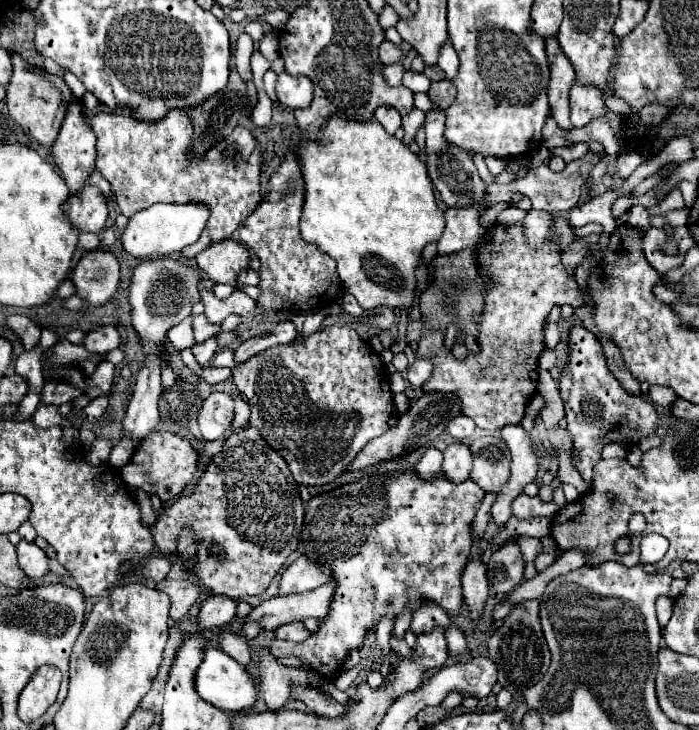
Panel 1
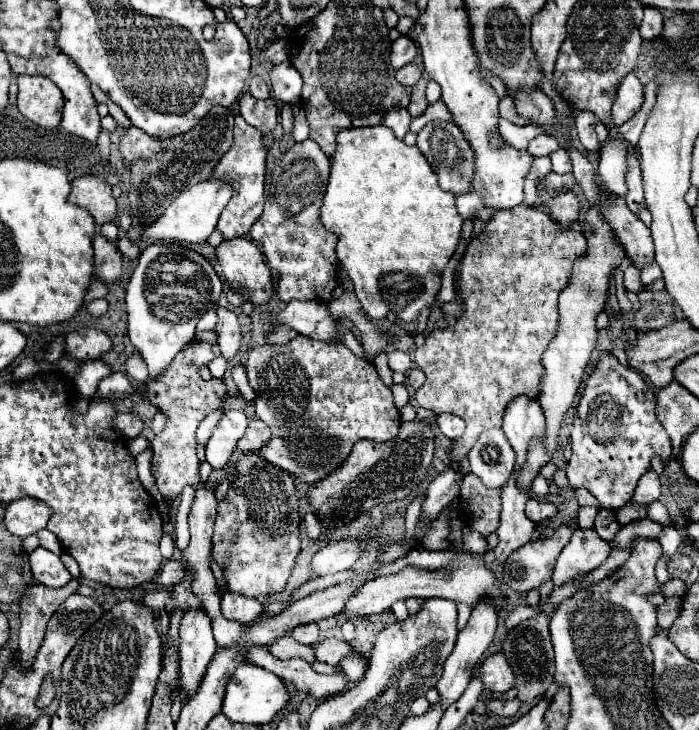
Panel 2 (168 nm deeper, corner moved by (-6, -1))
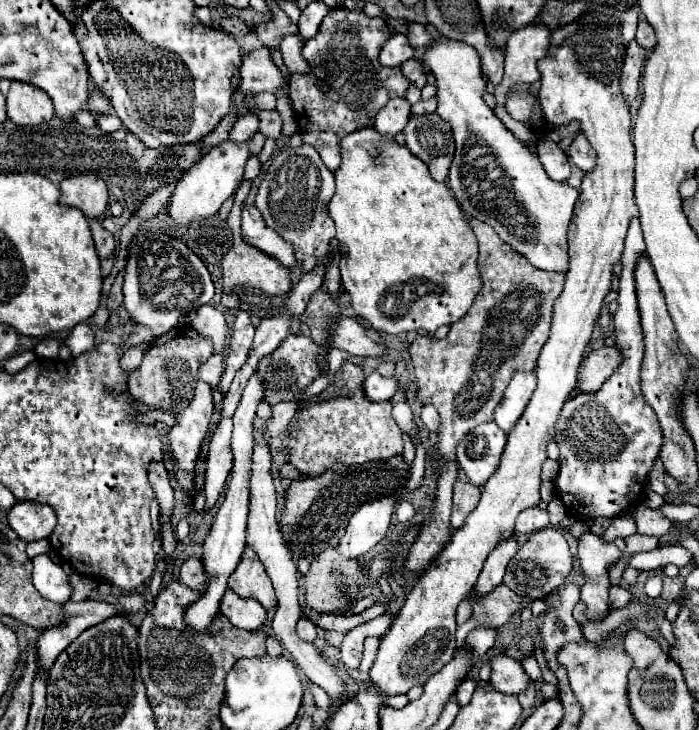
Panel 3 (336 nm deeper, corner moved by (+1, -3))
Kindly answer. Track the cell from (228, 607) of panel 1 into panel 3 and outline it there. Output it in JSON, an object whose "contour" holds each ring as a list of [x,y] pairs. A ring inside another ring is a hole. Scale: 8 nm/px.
{"contour":[[[230,588],[226,590],[222,602],[220,602],[220,612],[232,622],[236,628],[244,630],[258,630],[266,624],[266,608],[254,600],[254,598],[242,598]]]}

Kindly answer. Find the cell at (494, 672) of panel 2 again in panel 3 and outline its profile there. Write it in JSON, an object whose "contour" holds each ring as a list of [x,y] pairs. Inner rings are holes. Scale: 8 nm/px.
{"contour":[[[502,654],[492,656],[490,666],[492,666],[490,684],[502,694],[520,694],[532,682],[532,678],[524,672],[522,664],[510,656],[502,656]]]}

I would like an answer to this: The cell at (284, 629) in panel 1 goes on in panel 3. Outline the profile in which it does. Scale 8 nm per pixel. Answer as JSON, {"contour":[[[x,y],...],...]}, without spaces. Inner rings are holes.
{"contour":[[[300,618],[300,620],[298,620],[296,632],[298,632],[298,636],[300,636],[304,642],[314,642],[314,638],[316,638],[316,626],[314,626],[308,618]]]}

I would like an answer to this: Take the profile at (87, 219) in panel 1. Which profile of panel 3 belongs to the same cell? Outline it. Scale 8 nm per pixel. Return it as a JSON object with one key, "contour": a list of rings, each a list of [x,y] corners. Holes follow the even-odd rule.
{"contour":[[[94,174],[64,178],[60,192],[60,204],[80,208],[88,218],[100,218],[108,208],[108,188]]]}

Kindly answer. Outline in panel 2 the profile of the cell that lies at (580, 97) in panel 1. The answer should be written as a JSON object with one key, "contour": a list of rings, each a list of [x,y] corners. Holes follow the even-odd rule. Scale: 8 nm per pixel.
{"contour":[[[581,110],[575,116],[575,128],[577,128],[579,140],[587,152],[601,148],[601,144],[597,142],[597,134],[595,134],[595,122],[597,122],[597,116],[589,110]]]}

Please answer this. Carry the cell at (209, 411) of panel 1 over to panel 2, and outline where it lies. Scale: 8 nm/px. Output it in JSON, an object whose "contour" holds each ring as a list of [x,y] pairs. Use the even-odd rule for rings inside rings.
{"contour":[[[231,408],[223,410],[223,416],[217,422],[215,432],[209,438],[207,448],[205,448],[207,450],[207,454],[205,454],[207,462],[213,468],[223,468],[229,462],[233,450],[237,448],[237,440],[243,436],[245,428],[247,428],[245,412],[231,410]]]}

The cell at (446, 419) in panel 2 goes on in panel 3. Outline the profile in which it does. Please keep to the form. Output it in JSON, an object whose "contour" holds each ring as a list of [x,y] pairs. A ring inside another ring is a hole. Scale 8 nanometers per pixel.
{"contour":[[[432,404],[422,406],[420,418],[422,418],[422,422],[426,424],[426,428],[428,428],[430,432],[436,432],[436,430],[438,430],[438,426],[440,426],[440,416],[438,416],[438,412],[436,412],[436,408],[434,408]]]}

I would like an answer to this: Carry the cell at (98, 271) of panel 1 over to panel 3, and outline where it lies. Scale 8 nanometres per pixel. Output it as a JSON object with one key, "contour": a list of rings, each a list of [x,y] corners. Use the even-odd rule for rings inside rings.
{"contour":[[[90,220],[90,228],[92,228],[92,236],[96,242],[96,252],[100,258],[110,256],[116,250],[116,240],[114,236],[102,226],[100,220]]]}

